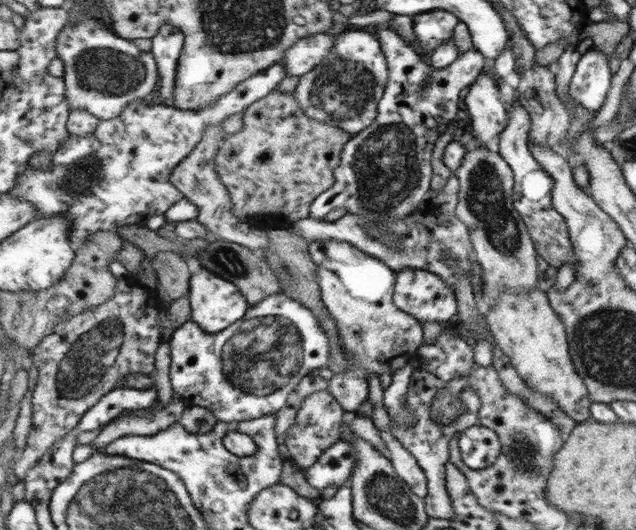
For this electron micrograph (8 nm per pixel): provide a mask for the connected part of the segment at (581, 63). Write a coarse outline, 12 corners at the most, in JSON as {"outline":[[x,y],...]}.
{"outline":[[595,49],[580,55],[568,95],[594,113],[611,71]]}

